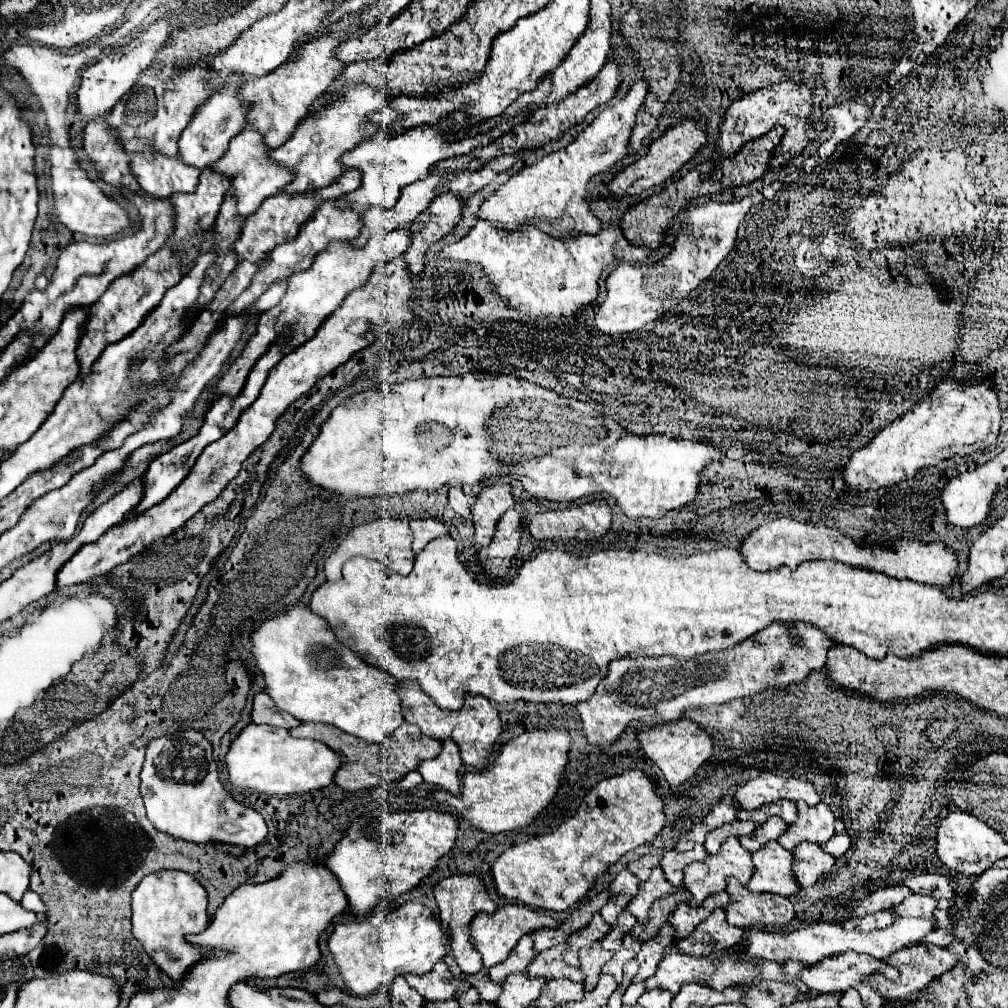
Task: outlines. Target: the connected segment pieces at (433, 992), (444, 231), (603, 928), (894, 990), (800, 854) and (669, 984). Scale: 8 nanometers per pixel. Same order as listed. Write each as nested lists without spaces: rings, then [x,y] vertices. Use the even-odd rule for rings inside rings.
[[[441,961],[433,967],[437,973],[429,971],[429,975],[423,975],[423,977],[413,977],[413,975],[407,975],[407,981],[411,983],[411,987],[415,991],[419,991],[421,995],[425,995],[427,1001],[441,1001],[441,999],[453,999],[459,991],[455,989],[455,985],[451,983],[451,971],[449,967]]]
[[[441,193],[431,205],[413,221],[411,231],[423,241],[439,241],[449,235],[461,221],[463,199],[455,193]]]
[[[597,913],[597,915],[593,915],[591,923],[581,931],[581,935],[587,937],[589,941],[601,941],[601,939],[609,933],[609,929],[611,929],[611,927],[605,923],[605,919]]]
[[[921,943],[907,947],[905,951],[897,951],[897,955],[891,955],[885,961],[893,963],[901,975],[897,983],[885,983],[885,987],[881,987],[881,995],[885,995],[885,999],[903,999],[939,975],[951,971],[961,957],[947,947]]]
[[[801,843],[793,851],[797,855],[797,863],[793,865],[793,871],[797,871],[797,879],[801,879],[801,887],[811,887],[815,881],[827,873],[835,865],[835,857],[825,853],[819,845],[813,843]]]
[[[671,953],[659,963],[657,973],[645,981],[645,987],[647,989],[661,987],[677,995],[681,985],[699,983],[703,975],[711,975],[715,969],[717,969],[715,959],[697,959],[683,953]]]

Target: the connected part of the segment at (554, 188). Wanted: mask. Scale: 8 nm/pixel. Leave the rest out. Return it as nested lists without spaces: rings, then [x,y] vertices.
[[[637,81],[631,91],[613,105],[605,107],[583,133],[575,137],[565,149],[553,151],[545,155],[537,165],[523,167],[515,173],[507,183],[503,183],[487,201],[479,207],[477,217],[491,219],[491,223],[503,229],[517,229],[521,225],[537,225],[543,227],[547,235],[553,237],[569,237],[581,233],[597,233],[601,229],[601,221],[591,211],[589,201],[585,197],[589,189],[589,181],[615,163],[623,161],[629,155],[629,139],[635,127],[635,117],[639,107],[647,97],[649,85],[647,81]]]

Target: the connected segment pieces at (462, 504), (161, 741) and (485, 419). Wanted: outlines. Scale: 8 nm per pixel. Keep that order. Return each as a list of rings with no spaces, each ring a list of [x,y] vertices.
[[[453,487],[449,491],[449,505],[455,509],[455,513],[459,513],[461,517],[469,517],[469,499],[463,495],[463,491],[459,487]]]
[[[183,731],[153,739],[145,751],[141,769],[141,797],[147,809],[147,819],[175,839],[207,845],[213,841],[255,847],[267,835],[265,819],[237,803],[219,783],[217,765],[213,761],[211,743],[197,731]]]
[[[471,371],[465,375],[455,375],[455,377],[421,377],[421,379],[407,379],[399,381],[389,387],[379,387],[379,389],[365,389],[361,393],[355,393],[347,397],[339,407],[333,409],[329,419],[321,425],[319,435],[313,439],[311,447],[305,451],[299,473],[317,489],[325,489],[331,493],[339,493],[343,497],[355,499],[355,497],[377,497],[377,495],[405,495],[411,491],[437,491],[447,483],[461,483],[461,485],[477,485],[483,479],[489,477],[509,477],[517,479],[523,483],[523,489],[537,497],[537,499],[547,499],[547,501],[575,501],[583,499],[595,493],[605,493],[611,495],[617,505],[623,509],[623,513],[631,519],[637,517],[649,517],[649,519],[659,519],[671,509],[677,509],[681,505],[687,505],[695,499],[697,485],[699,485],[699,473],[703,471],[705,465],[711,461],[719,459],[719,451],[713,445],[691,441],[691,439],[671,439],[667,435],[633,435],[625,427],[621,427],[615,419],[599,413],[593,405],[581,403],[571,397],[561,397],[559,393],[529,383],[525,379],[513,377],[513,375],[501,375],[501,373],[485,373],[485,371]]]

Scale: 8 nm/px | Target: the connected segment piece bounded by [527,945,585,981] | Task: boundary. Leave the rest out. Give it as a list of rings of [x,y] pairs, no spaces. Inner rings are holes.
[[[559,945],[551,951],[543,951],[529,967],[527,967],[527,975],[529,977],[567,977],[573,981],[583,981],[585,975],[579,967],[571,967],[565,963],[563,959],[563,951],[565,945]]]

